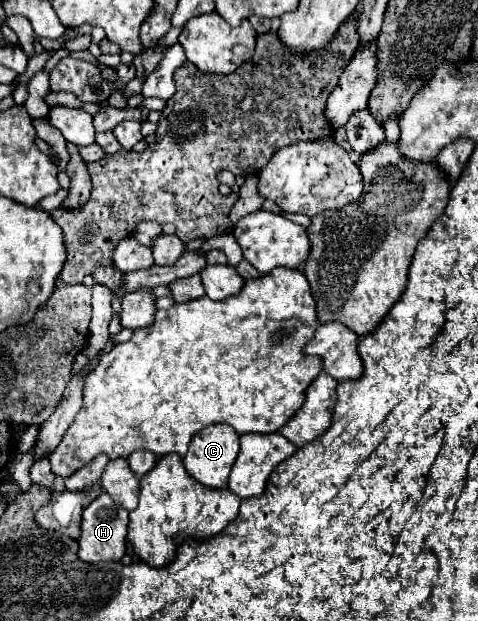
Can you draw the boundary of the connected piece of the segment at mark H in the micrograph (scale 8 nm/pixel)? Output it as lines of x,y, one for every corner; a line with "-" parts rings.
102,492
82,514
82,534
78,538
78,558
84,562
118,562
126,552
126,528
128,528
128,510
118,508
112,498

